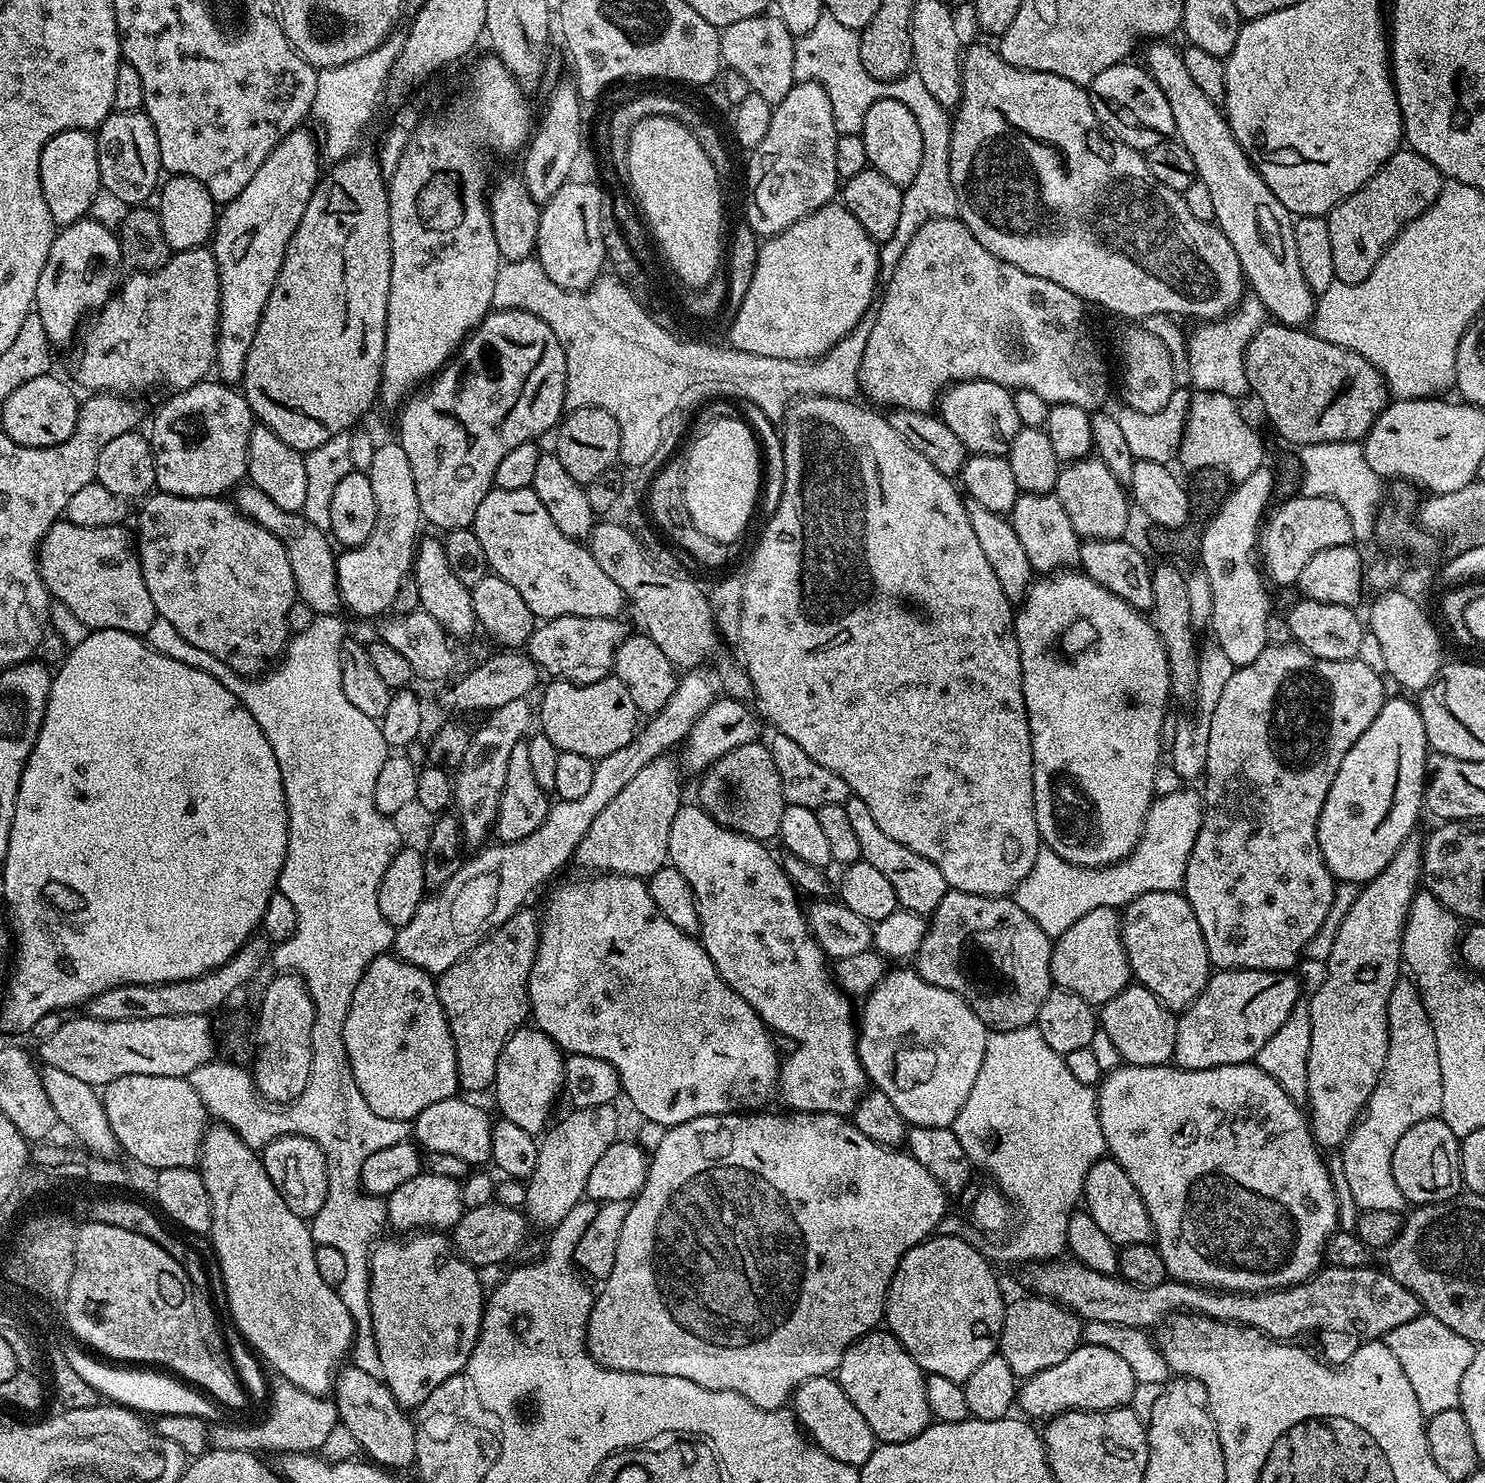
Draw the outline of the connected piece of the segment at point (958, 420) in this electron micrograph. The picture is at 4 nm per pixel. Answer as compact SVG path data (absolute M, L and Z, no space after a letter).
M961 380L953 383L938 401L938 415L954 430L969 453L977 456L1007 457L1014 438L1022 427L1014 410L1012 392L998 382L989 380Z

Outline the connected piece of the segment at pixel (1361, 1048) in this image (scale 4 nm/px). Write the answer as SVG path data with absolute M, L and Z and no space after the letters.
M1412 831L1411 834L1404 839L1402 846L1398 846L1398 850L1394 850L1394 858L1390 858L1390 862L1381 872L1369 880L1367 884L1359 889L1360 892L1352 900L1352 905L1344 912L1344 917L1340 920L1340 925L1336 928L1336 937L1332 940L1332 949L1326 954L1328 965L1328 973L1326 974L1326 982L1322 983L1319 990L1311 993L1310 1003L1308 1004L1309 1018L1312 1023L1310 1030L1309 1056L1306 1062L1306 1074L1308 1075L1308 1097L1307 1107L1312 1107L1310 1111L1310 1127L1312 1129L1312 1138L1316 1141L1321 1149L1327 1148L1339 1149L1345 1143L1352 1133L1354 1125L1360 1120L1362 1113L1368 1105L1368 1100L1375 1089L1376 1083L1379 1082L1382 1074L1383 1066L1387 1062L1388 1050L1388 1026L1387 1026L1387 1003L1390 999L1390 992L1394 989L1396 980L1402 976L1402 957L1400 954L1400 943L1402 942L1402 934L1404 933L1404 924L1408 920L1408 911L1412 905L1418 889L1422 884L1422 873L1424 872L1424 861L1426 859L1425 841L1420 841L1419 831Z

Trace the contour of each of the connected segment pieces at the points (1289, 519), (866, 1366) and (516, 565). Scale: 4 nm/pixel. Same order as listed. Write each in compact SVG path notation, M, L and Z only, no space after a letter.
M1297 494L1281 504L1284 505L1276 513L1273 511L1263 525L1262 535L1258 540L1258 552L1262 557L1263 571L1271 583L1273 580L1276 586L1295 585L1302 569L1310 563L1314 554L1318 554L1318 550L1352 544L1354 526L1350 522L1350 514L1346 514L1346 509L1334 502L1334 498Z
M873 1330L855 1340L842 1354L838 1379L846 1398L858 1406L858 1414L866 1418L866 1426L879 1443L906 1442L922 1434L932 1420L926 1402L926 1374L887 1330Z
M493 487L486 498L482 498L482 506L478 506L478 514L474 514L471 529L476 533L478 542L482 542L482 550L486 550L491 575L502 578L502 582L510 582L510 586L522 594L532 615L541 621L563 616L616 618L621 615L624 604L626 608L626 597L618 582L602 571L602 566L594 562L591 551L581 541L571 540L558 530L558 526L554 526L554 518L550 518L546 506L542 506L542 498L538 498L531 488L502 490Z

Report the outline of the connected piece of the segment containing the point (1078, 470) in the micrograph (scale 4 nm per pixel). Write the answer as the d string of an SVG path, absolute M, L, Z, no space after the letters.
M1089 454L1083 460L1074 460L1065 463L1060 469L1054 494L1058 502L1062 502L1062 510L1066 510L1066 515L1070 517L1070 526L1074 526L1077 536L1081 541L1085 540L1119 540L1125 535L1128 528L1128 504L1130 508L1130 496L1125 485L1110 474L1110 466L1102 462L1099 456Z

